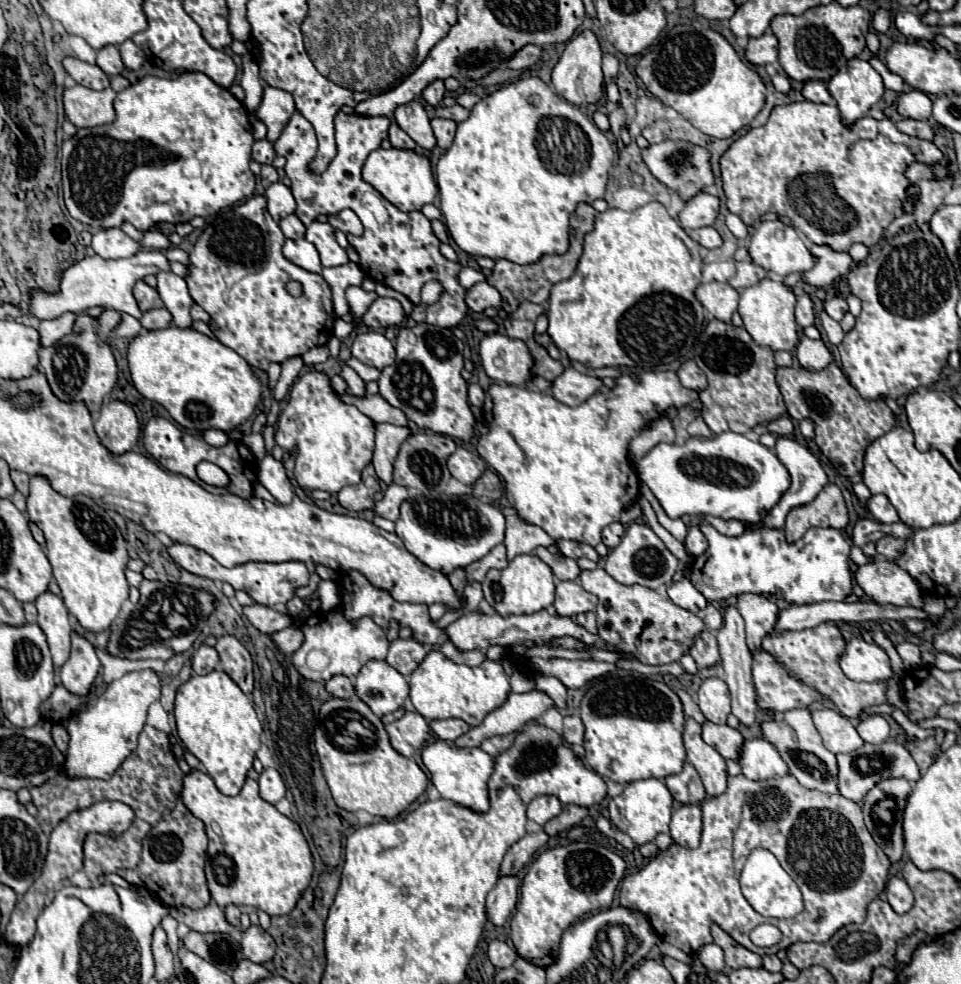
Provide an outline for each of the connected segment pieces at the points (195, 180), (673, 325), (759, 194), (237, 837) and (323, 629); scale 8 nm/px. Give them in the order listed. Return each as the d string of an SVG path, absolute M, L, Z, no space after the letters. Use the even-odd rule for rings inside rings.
M183 73L177 79L143 77L117 93L115 113L117 119L113 123L79 129L61 147L63 195L73 219L95 229L119 227L123 221L131 221L139 231L147 233L157 223L187 223L195 215L213 215L253 195L255 175L249 169L249 159L255 139L249 111L207 75Z
M653 201L647 203L635 211L623 211L623 209L607 209L605 213L597 213L595 215L595 229L591 233L587 233L585 243L583 243L583 255L579 259L579 265L575 269L575 275L569 277L567 281L555 283L551 289L551 297L549 297L549 309L547 309L547 317L549 317L549 335L553 339L553 343L565 351L569 355L571 361L579 361L585 363L589 367L629 367L629 369L639 369L639 371L651 371L655 367L661 365L669 365L671 361L677 361L681 357L685 357L691 347L693 341L697 339L697 335L701 333L701 327L705 322L703 305L695 299L695 289L702 281L702 259L700 256L701 246L691 239L686 233L683 233L679 221L675 221L667 209Z
M801 101L775 107L767 125L751 129L745 137L737 139L721 157L721 179L729 211L739 215L745 225L751 227L761 215L775 213L787 217L811 243L829 245L833 251L849 251L853 243L875 247L889 223L905 213L903 205L909 199L907 189L913 185L905 177L905 169L913 161L935 167L943 161L943 153L931 141L901 133L889 119L875 121L873 117L863 117L847 129L835 105Z
M191 771L183 779L183 791L181 799L185 807L205 823L207 837L209 837L209 849L207 849L207 863L205 863L205 875L207 885L211 891L213 901L223 909L225 905L249 905L255 909L265 911L267 915L287 915L295 909L297 901L305 893L305 889L311 883L313 877L313 859L311 849L301 833L301 827L277 811L275 805L263 801L259 797L257 781L247 779L241 793L235 797L223 795L213 779L207 773Z
M339 609L327 611L327 613L319 611L319 613L311 615L309 619L305 619L301 623L301 629L305 633L305 641L293 653L293 663L295 663L297 671L311 681L329 681L333 675L355 677L367 661L385 659L385 655L387 655L389 641L387 641L385 629L375 625L375 621L371 621L371 617L361 617L359 621L347 621ZM315 651L323 655L321 659L317 657L317 661L313 661L309 657Z

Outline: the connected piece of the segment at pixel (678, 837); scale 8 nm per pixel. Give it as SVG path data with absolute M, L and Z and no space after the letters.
M681 805L673 811L671 817L671 837L677 845L697 847L701 839L701 807L699 805Z

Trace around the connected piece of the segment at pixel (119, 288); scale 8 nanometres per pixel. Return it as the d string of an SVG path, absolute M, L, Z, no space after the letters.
M139 251L133 257L127 259L101 259L97 255L93 257L85 257L83 261L75 263L73 267L69 267L63 273L61 279L61 291L51 295L51 293L41 293L41 291L33 291L31 293L31 313L37 319L55 319L67 311L83 311L87 307L95 307L95 305L103 305L107 309L115 309L121 313L129 313L131 317L139 319L143 313L139 309L139 305L133 299L133 285L143 279L145 275L157 275L159 271L167 271L169 269L169 259L161 253L161 251Z

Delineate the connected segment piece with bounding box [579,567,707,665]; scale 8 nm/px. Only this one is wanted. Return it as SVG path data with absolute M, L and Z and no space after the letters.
M601 567L583 571L579 583L599 599L595 611L599 637L643 665L667 665L679 661L689 653L695 637L707 629L697 615L677 607L669 597L641 585L621 585Z

